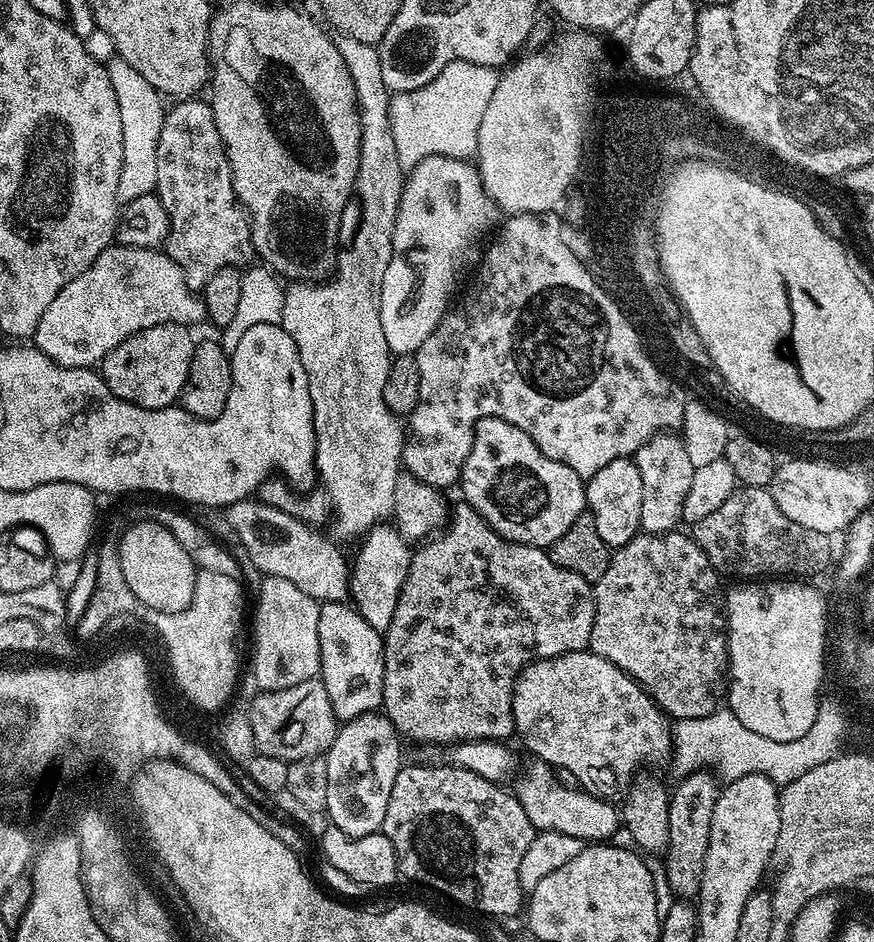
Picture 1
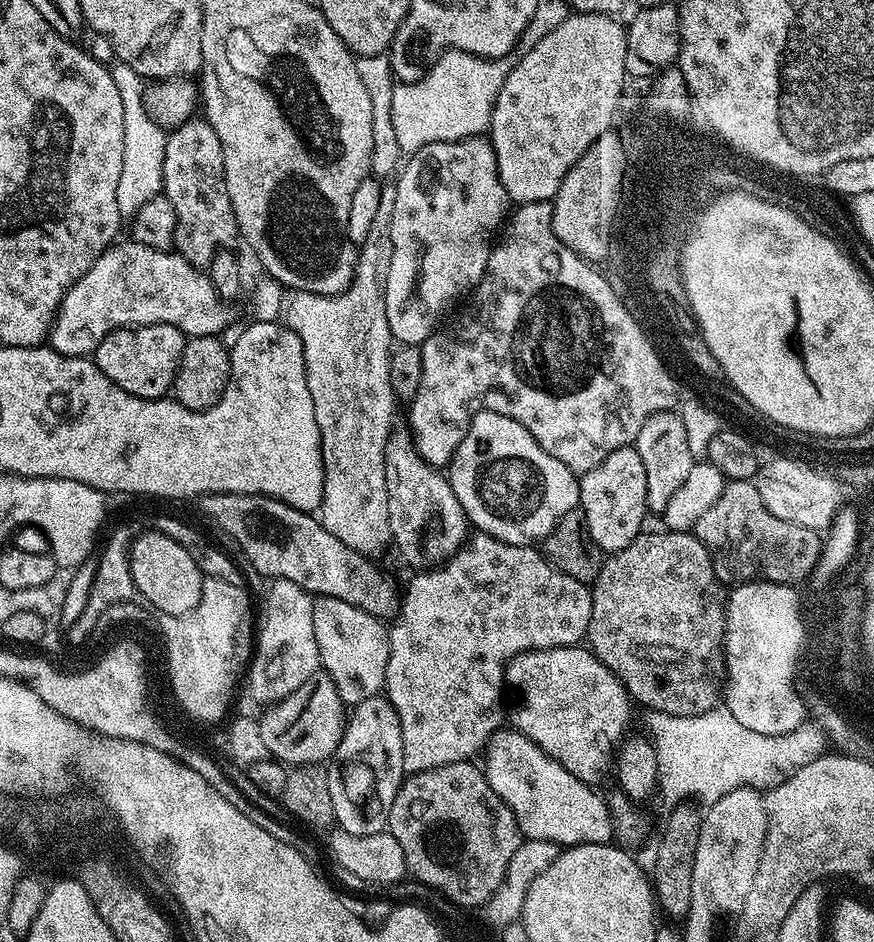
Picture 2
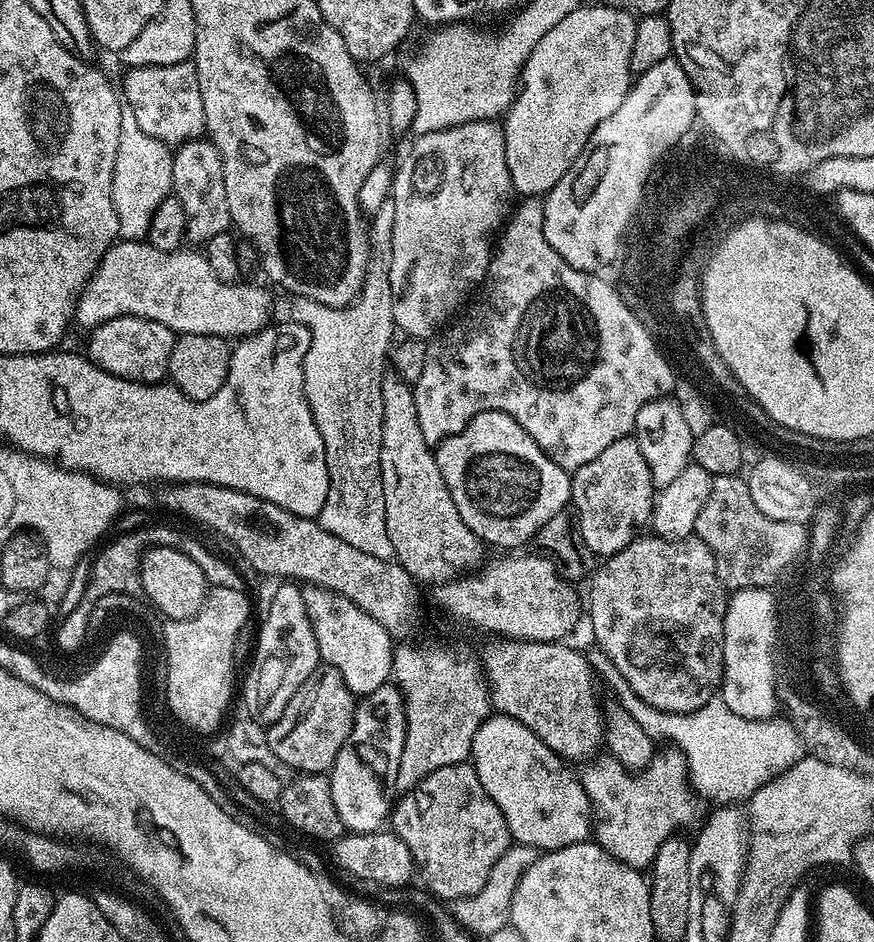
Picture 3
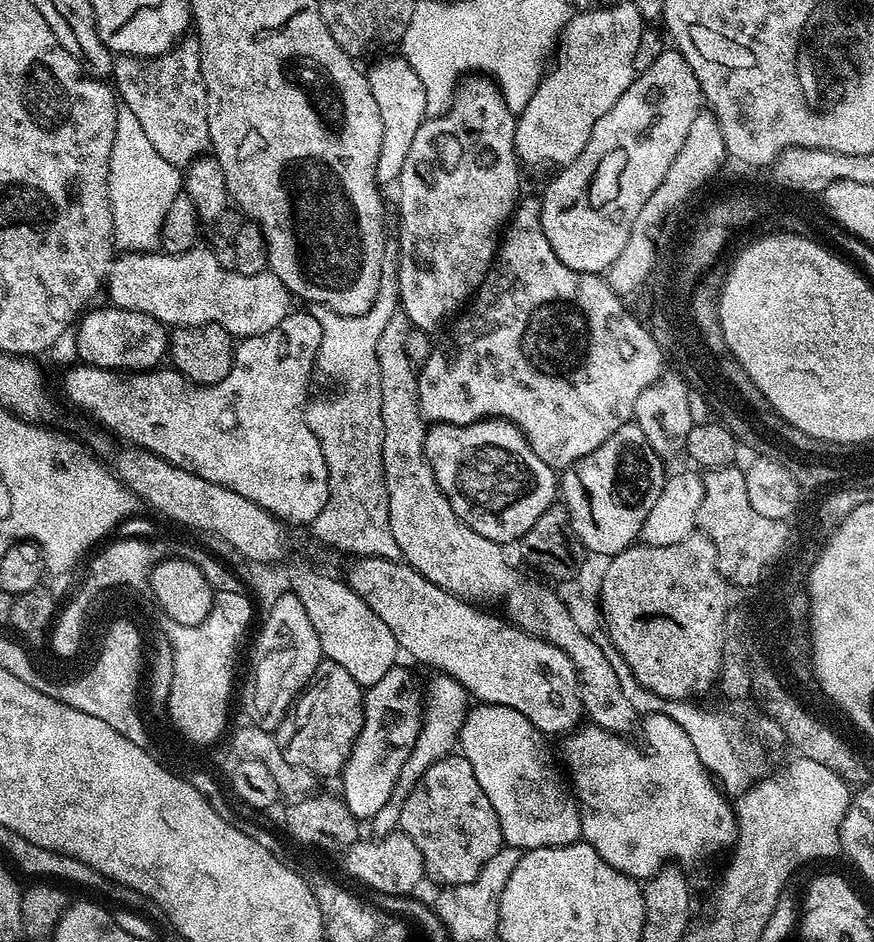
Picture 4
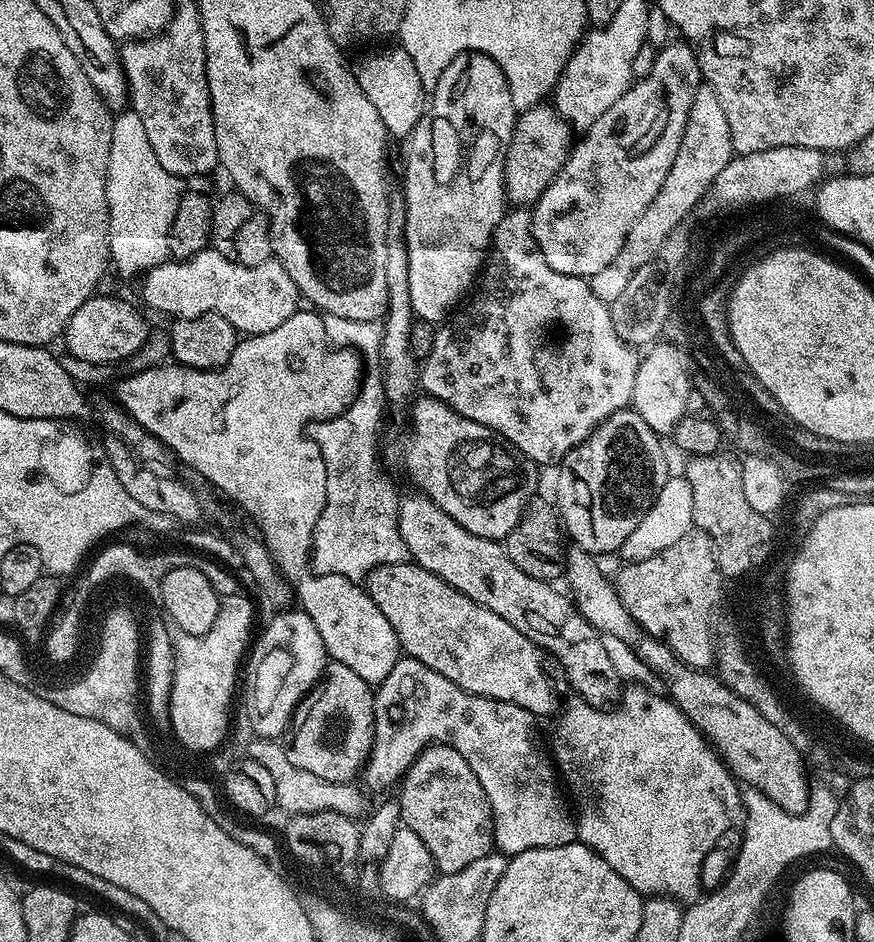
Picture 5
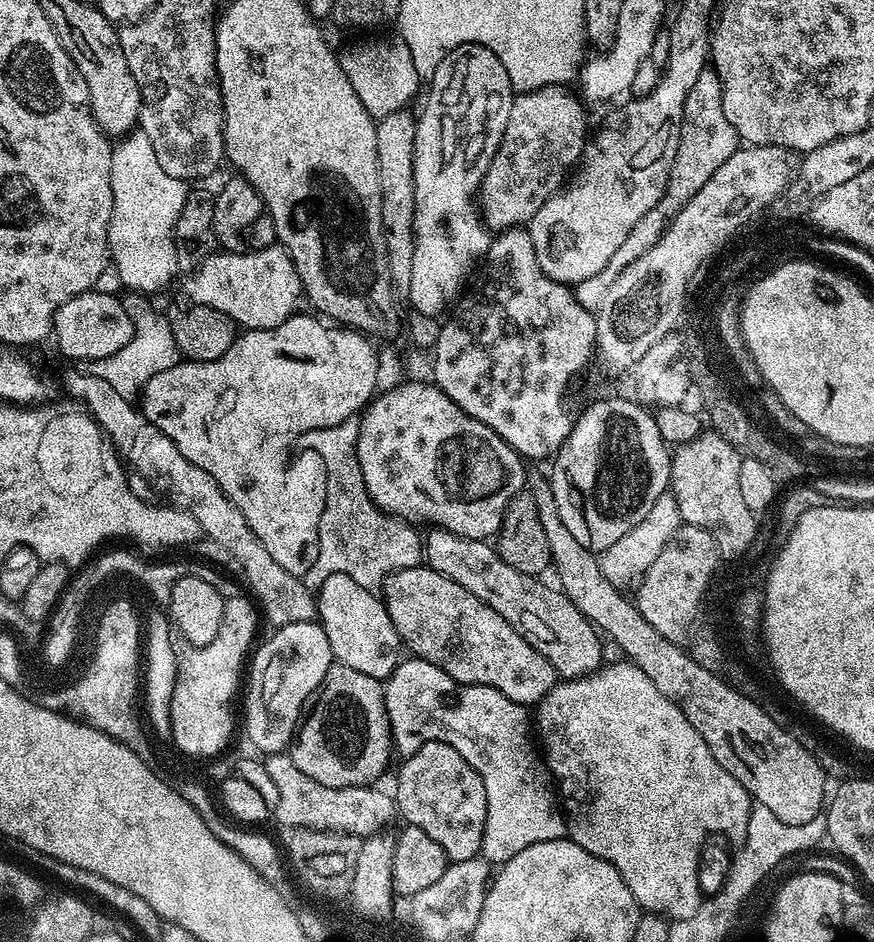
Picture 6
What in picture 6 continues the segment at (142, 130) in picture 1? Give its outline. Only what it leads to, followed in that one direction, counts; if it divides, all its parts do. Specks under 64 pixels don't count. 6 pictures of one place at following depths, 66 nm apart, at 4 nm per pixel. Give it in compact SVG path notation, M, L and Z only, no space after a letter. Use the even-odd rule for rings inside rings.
M133 130L123 137L113 147L112 161L110 162L110 186L112 187L112 197L114 198L114 206L110 214L110 226L108 227L108 255L110 257L111 267L116 268L116 272L120 275L120 280L126 287L132 288L138 294L149 294L148 292L156 292L159 288L164 288L172 280L172 275L178 272L176 266L176 241L172 238L172 231L178 222L178 214L182 214L182 202L186 202L190 191L189 185L185 181L178 178L170 178L170 174L166 174L166 170L162 170L162 165L158 163L158 157L154 155L154 146L150 146L150 138L146 138L146 134L139 130Z

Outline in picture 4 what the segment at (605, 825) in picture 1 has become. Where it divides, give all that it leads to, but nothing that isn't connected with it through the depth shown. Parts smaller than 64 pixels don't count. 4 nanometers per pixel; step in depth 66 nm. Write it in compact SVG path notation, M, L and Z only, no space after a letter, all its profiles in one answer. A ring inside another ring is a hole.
M477 703L468 709L458 748L474 766L474 778L478 778L478 786L482 786L494 814L498 814L507 847L553 848L581 839L580 805L557 757L555 760L548 753L547 743L534 722L526 714L518 714L518 710L510 710L510 706Z

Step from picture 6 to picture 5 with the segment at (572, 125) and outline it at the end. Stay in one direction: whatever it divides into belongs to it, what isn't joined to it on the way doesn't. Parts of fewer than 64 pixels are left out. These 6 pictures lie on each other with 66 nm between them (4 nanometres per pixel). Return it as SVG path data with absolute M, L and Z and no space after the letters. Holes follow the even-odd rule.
M541 102L519 113L504 163L504 195L513 205L532 206L562 170L574 147L574 129L555 107Z

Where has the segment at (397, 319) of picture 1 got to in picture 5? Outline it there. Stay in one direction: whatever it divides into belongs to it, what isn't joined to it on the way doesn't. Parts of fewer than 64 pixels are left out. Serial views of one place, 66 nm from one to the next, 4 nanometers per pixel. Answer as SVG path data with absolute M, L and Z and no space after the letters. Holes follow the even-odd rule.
M464 52L461 56L455 56L450 62L450 66L446 66L446 70L442 72L442 78L438 80L436 87L431 89L430 103L427 105L424 115L406 137L408 153L404 156L404 195L402 195L402 201L405 208L406 253L409 258L410 306L412 307L412 315L417 321L433 326L439 325L465 299L466 293L477 283L478 277L481 275L486 257L492 247L492 235L506 211L504 163L512 135L516 129L517 119L518 113L510 98L510 86L506 82L506 74L502 74L498 62L494 62L489 56Z

